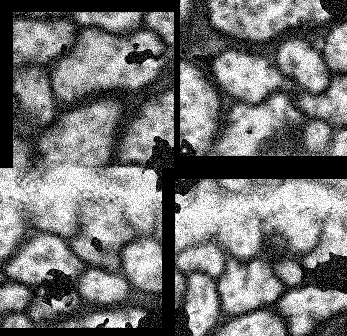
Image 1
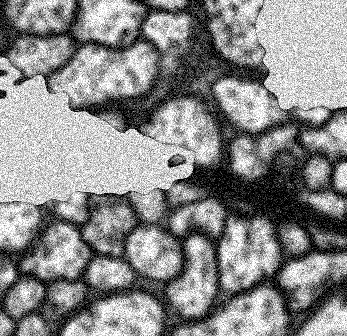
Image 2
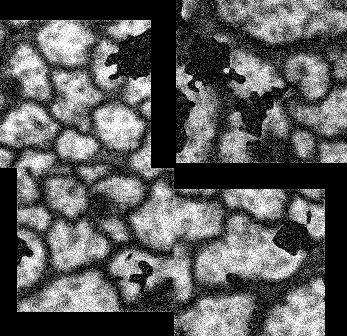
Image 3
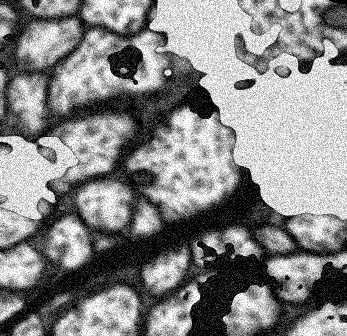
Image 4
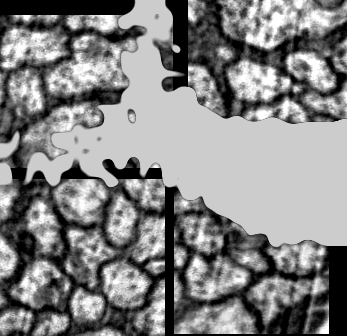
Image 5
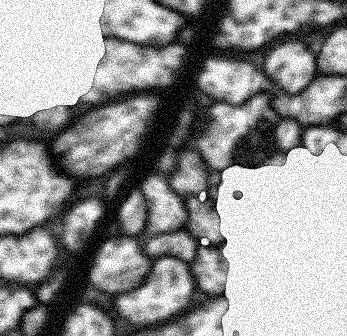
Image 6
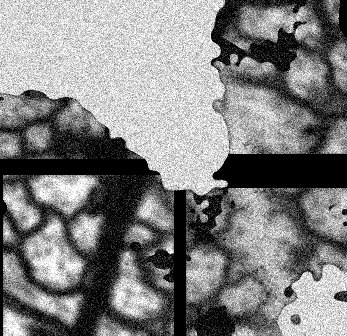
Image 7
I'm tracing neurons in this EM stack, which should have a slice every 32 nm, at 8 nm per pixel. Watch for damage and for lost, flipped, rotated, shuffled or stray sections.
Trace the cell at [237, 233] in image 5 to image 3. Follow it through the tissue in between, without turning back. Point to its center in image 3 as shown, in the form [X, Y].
[115, 194]

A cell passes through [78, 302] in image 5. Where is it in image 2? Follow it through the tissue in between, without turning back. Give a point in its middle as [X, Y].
[106, 274]

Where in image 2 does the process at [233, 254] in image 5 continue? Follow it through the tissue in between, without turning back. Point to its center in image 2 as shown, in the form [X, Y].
[295, 240]

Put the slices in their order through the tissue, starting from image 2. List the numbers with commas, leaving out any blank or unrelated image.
2, 4, 6, 1, 7, 3, 5

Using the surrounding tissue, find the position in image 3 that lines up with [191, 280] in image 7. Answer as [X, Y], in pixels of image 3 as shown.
[123, 131]

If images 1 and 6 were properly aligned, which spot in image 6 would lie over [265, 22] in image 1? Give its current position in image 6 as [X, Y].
[255, 31]

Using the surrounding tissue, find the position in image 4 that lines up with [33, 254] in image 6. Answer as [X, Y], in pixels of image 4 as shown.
[20, 265]

